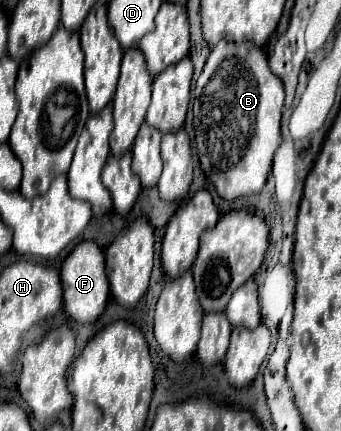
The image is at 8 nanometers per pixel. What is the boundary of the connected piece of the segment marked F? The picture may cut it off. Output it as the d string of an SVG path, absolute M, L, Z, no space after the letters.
M94 242L78 244L64 260L60 270L60 282L64 290L64 310L76 322L94 322L108 302L108 278L104 268L104 252Z

